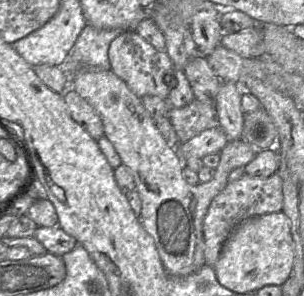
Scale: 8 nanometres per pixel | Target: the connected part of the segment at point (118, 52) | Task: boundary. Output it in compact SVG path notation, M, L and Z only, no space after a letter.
M128 30L112 40L108 56L113 73L139 98L150 95L168 99L170 90L175 86L175 69L166 51L155 49L137 32Z

